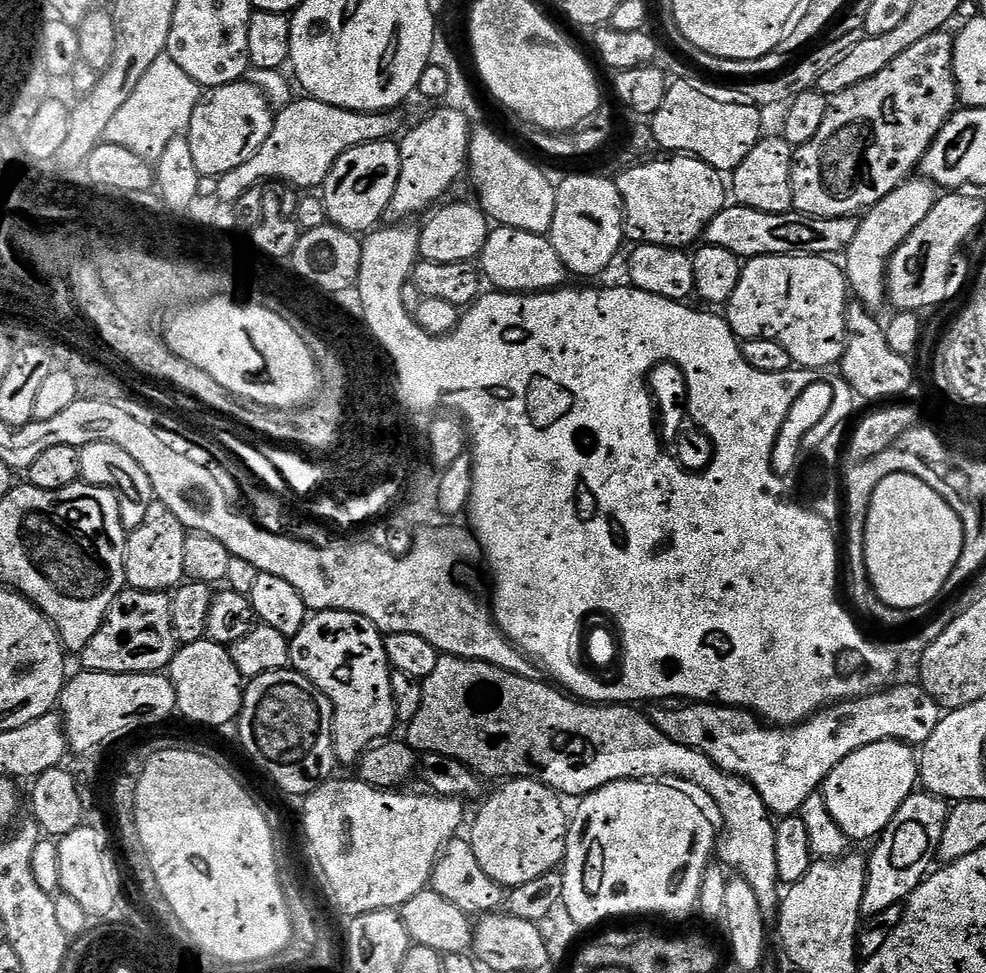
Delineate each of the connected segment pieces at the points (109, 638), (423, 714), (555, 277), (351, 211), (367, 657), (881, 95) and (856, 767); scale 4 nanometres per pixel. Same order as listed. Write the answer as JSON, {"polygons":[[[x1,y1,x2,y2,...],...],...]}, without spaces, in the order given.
{"polygons":[[[125,590,110,606,98,634,79,653,83,667,89,672,159,672,167,669,178,647,174,622,170,618,172,598,168,592]],[[441,655,438,666,434,666,434,674,427,676,422,683,422,706,411,724,407,725,407,744,420,754,437,752,454,758,480,773,481,777,531,778,547,784,564,798,583,798,589,792,597,792,602,786,619,780,660,782,672,778,668,776,677,776,680,780,697,784,716,803,728,827,728,840,721,839,718,844,719,863,725,869,733,868,736,871,733,873,744,880,750,890,754,890,754,898,758,898,758,906,766,918,779,913,782,885,778,878,778,862,774,859,777,821,768,811,766,802,762,802,758,790,754,790,754,786,746,781,723,772,717,764,710,762,710,758,706,758,706,754,666,738,651,715,643,716,639,707,626,704,597,706,591,702,581,702,557,690,551,683,548,685,540,680,527,680,481,660,463,660,457,656]],[[498,226,489,231,487,244,481,253,481,273,494,284,495,289,508,294,535,294,542,291,555,291,559,289,568,278,568,271,558,252,554,250,552,241,545,235,530,234,529,231,518,230,514,227]],[[395,139,379,140,346,150,322,185,322,199,329,221,342,230,367,234,385,219,400,173,400,146]],[[330,610,309,615,304,621,302,630,291,637,292,662,291,667,300,672,332,703,332,731,336,745,336,758,341,765,355,765,362,753,369,746,383,741,393,735,392,727,397,727,396,703,392,693,392,673,394,671,388,662,385,637,380,629,370,622,370,618,362,618,362,614]],[[943,31,930,34,930,38,922,38,922,42,910,46,910,50,906,50,906,54,894,58,894,62,890,62,890,66,886,66,886,70,874,74,874,78,866,78,866,82,858,82,858,86,850,86,850,90,842,90,842,94,829,99,828,113,826,118,822,118,822,127,819,128,818,134,814,134,814,138,810,138,810,142,799,145,792,158,792,207,795,211,799,212,801,216,821,216,827,220,840,216,855,217,857,214,873,208,879,200,886,198,886,194,890,194,899,184,903,184,919,169,920,161,924,159,926,150,930,150,934,138,938,138,942,126,958,108,956,79,952,73,952,45,954,40,951,35,948,35,947,31]],[[883,740,854,750,850,758,842,758,824,781,822,791,826,806,830,806,830,814,834,814,834,822,838,822,849,841,871,841,886,830,902,802,917,791,919,779,917,753,898,740]]]}

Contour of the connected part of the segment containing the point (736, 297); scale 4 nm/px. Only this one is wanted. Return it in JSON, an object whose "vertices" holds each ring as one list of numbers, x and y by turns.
{"vertices":[[753,256,740,269,738,286,734,286,734,294,726,305,726,319,737,340,757,340,761,336,778,342,778,346,790,354,795,367,821,370,841,363,847,346,849,300,848,278,835,259,827,256]]}

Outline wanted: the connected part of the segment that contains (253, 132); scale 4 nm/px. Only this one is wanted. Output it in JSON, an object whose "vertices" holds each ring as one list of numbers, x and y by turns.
{"vertices":[[237,82,211,89,200,101,190,118,186,138,190,142,190,154,201,177,219,178,230,170,238,170,242,162,254,158,254,154,270,138,274,108,267,97,252,83]]}

